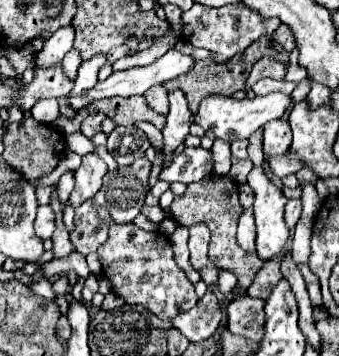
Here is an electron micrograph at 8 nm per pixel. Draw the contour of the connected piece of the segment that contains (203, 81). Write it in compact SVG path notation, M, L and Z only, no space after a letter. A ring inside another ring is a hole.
M265 36L265 38L255 40L245 52L233 56L227 64L215 64L211 58L199 60L199 62L193 64L193 68L191 68L185 76L177 76L177 80L169 80L169 82L165 82L163 86L165 86L167 92L175 92L175 90L185 92L185 98L187 98L187 102L189 102L189 110L191 110L193 114L197 114L197 108L201 106L201 100L203 100L205 96L215 96L215 94L219 94L219 96L231 96L231 94L235 94L235 92L239 92L239 90L245 90L245 82L247 82L247 76L249 76L249 72L251 72L251 66L253 66L259 58L263 58L263 56L281 60L283 64L289 66L289 52L285 52L283 46L277 44L271 36Z

